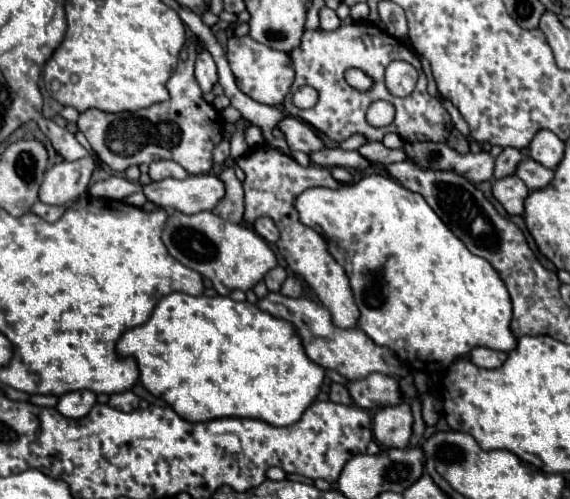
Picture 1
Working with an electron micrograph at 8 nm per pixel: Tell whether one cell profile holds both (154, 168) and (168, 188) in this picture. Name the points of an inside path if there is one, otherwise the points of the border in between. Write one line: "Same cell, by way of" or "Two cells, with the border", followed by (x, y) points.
Two cells, with the border (153, 182), (162, 181), (163, 179), (168, 178), (183, 180), (184, 178), (187, 178), (190, 174)

